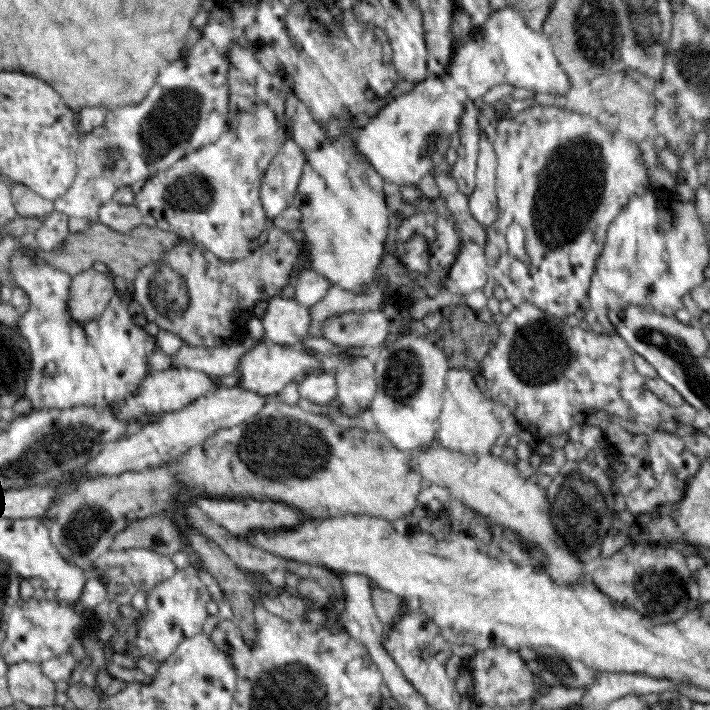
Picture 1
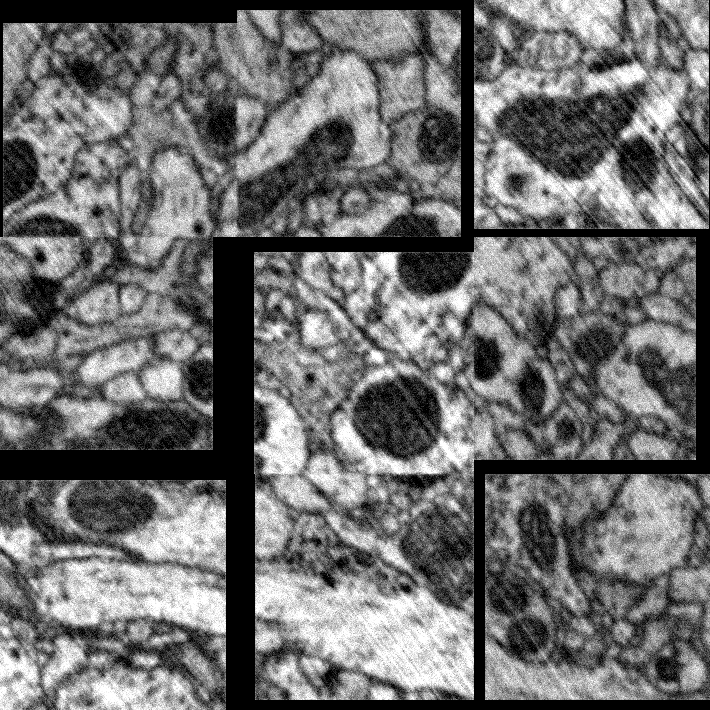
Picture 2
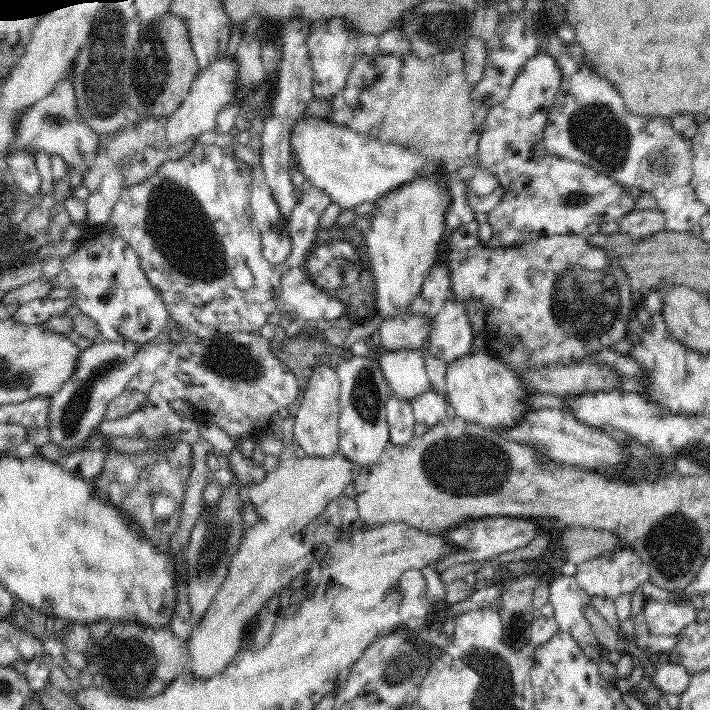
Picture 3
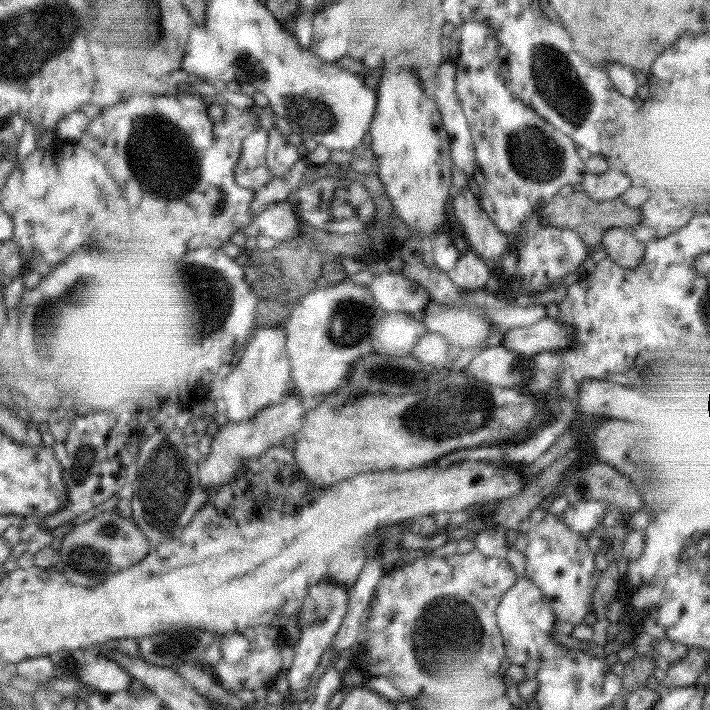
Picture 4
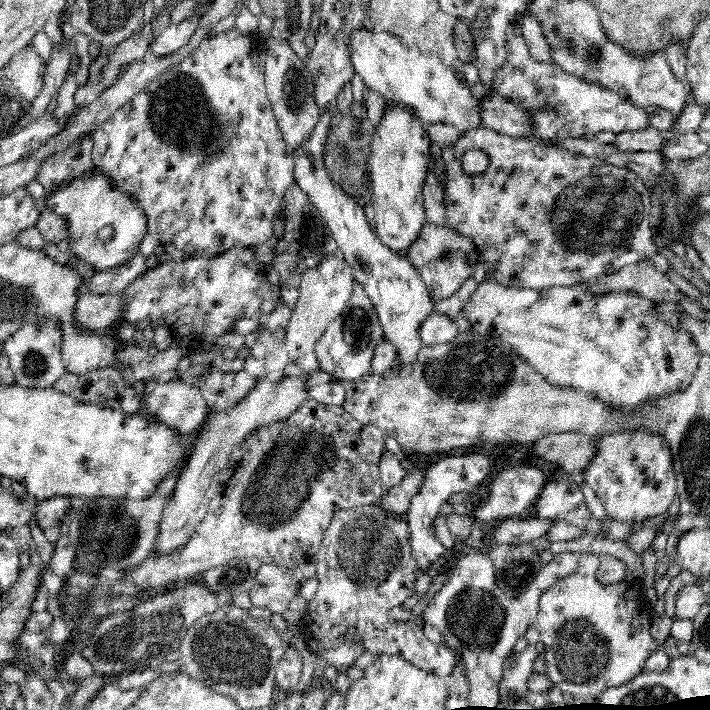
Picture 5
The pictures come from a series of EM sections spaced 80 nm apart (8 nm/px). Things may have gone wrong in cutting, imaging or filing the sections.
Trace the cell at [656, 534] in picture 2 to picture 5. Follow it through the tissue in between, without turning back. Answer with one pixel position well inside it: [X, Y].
[55, 446]

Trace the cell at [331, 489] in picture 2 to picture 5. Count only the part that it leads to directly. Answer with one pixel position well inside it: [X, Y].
[323, 294]

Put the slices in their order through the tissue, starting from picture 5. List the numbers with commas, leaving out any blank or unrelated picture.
5, 3, 1, 4, 2

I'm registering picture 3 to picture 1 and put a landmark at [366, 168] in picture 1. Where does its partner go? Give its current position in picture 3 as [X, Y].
[387, 185]

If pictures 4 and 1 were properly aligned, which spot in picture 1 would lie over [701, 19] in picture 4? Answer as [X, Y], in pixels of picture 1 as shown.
[16, 52]

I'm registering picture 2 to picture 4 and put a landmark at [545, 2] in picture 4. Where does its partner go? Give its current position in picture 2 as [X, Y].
[20, 107]

